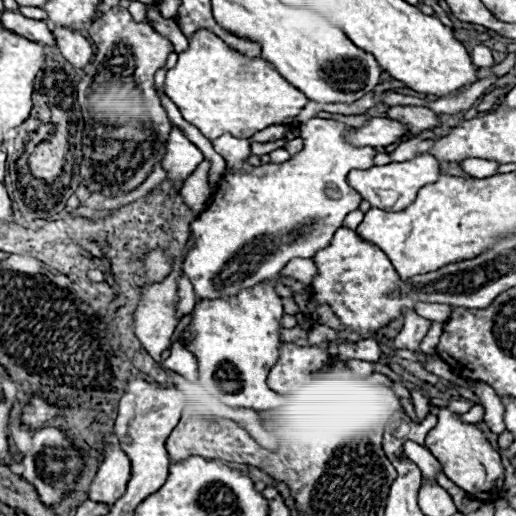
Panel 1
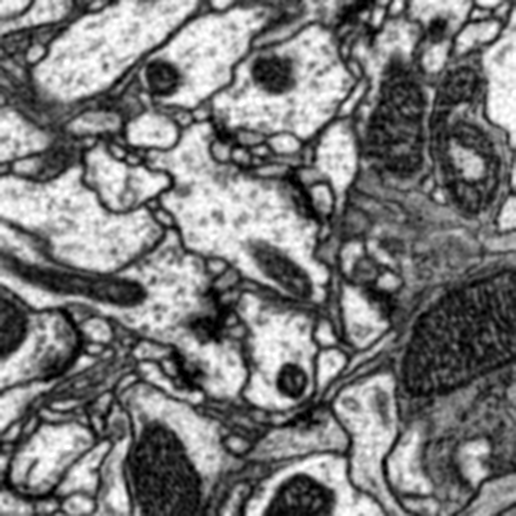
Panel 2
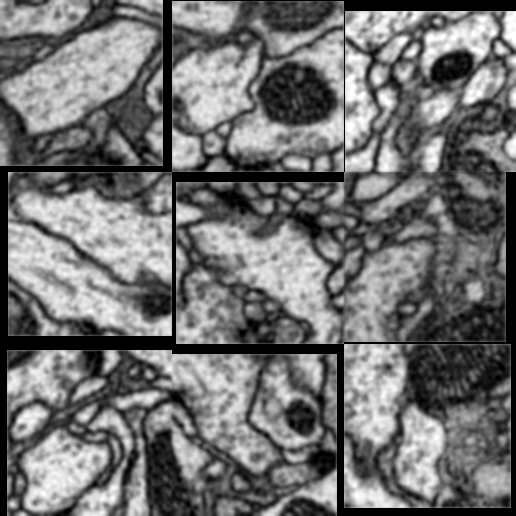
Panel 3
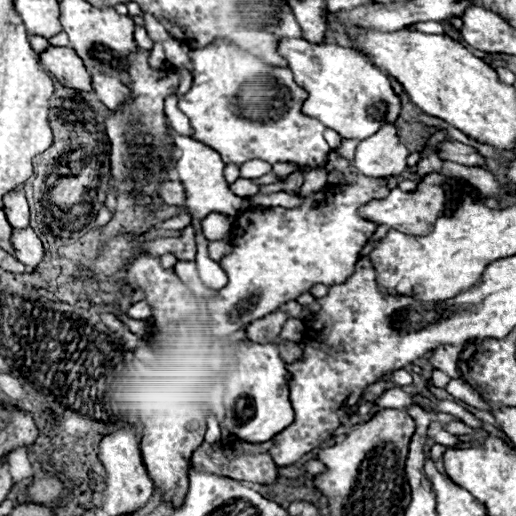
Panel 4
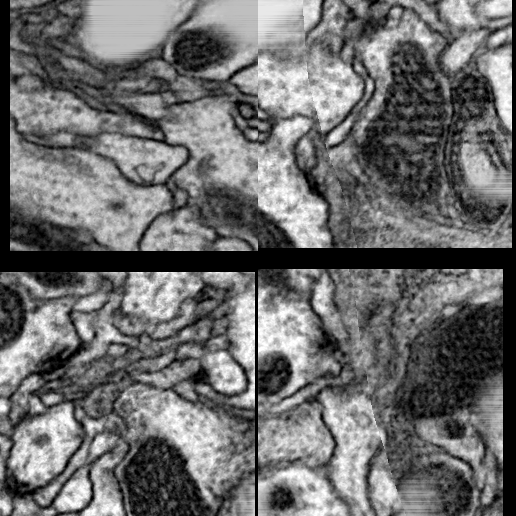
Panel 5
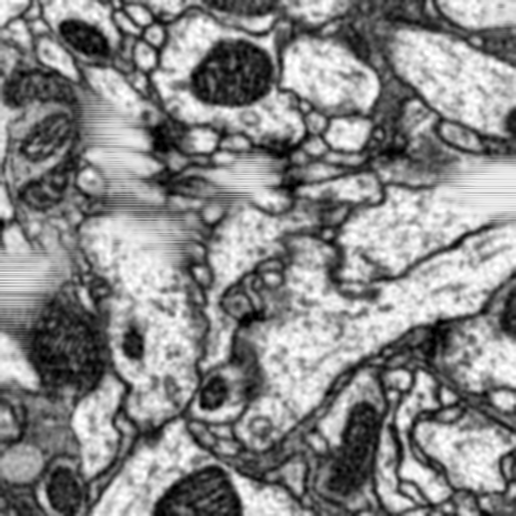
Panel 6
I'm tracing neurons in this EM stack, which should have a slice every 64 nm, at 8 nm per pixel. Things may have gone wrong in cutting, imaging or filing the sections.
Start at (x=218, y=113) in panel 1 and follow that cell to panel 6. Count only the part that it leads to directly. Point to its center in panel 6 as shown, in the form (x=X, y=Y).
(x=209, y=75)

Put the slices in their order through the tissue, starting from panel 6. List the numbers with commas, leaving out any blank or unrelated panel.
6, 3, 4, 2, 1, 5

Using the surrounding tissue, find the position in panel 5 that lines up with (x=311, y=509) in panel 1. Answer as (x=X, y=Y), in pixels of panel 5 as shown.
(x=197, y=508)

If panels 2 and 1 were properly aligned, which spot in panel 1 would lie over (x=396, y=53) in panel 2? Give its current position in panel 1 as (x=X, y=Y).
(x=119, y=53)

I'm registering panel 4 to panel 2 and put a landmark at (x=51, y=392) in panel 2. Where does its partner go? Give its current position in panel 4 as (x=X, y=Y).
(x=487, y=418)

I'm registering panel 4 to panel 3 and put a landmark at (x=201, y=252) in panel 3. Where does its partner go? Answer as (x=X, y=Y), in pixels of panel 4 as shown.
(x=354, y=251)

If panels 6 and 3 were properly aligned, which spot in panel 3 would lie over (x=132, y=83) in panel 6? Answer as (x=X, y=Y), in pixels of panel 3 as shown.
(x=401, y=116)

